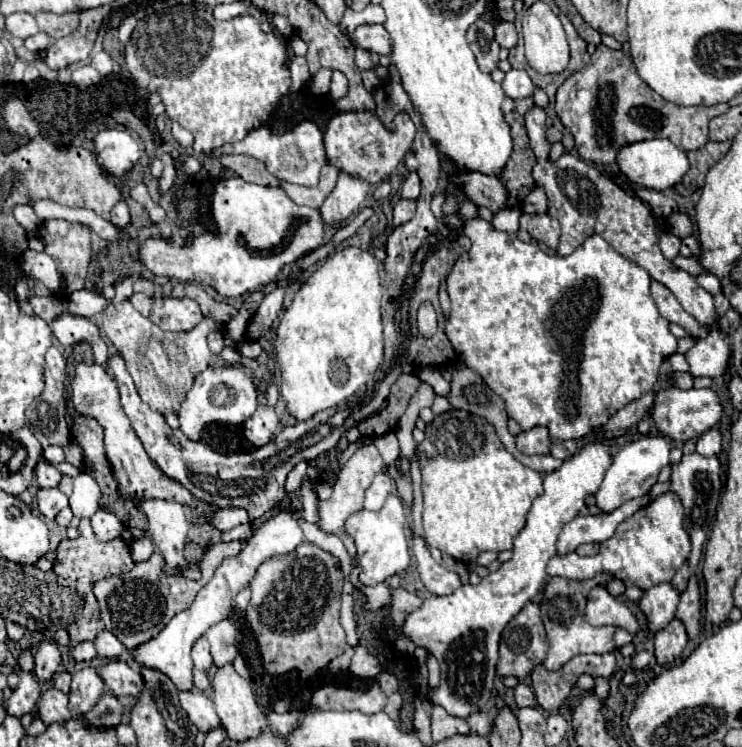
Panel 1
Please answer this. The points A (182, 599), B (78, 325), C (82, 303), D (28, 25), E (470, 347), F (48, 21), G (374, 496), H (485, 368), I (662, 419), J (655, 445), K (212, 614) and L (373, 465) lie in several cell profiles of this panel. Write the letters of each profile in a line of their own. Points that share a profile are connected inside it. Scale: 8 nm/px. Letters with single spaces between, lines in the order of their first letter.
A
B
C
D
E H
F
G
I
J
K
L

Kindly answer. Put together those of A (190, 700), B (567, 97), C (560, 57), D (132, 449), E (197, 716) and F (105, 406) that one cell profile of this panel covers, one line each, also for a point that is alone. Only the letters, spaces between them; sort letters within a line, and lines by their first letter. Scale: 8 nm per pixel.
A E
B
C
D F

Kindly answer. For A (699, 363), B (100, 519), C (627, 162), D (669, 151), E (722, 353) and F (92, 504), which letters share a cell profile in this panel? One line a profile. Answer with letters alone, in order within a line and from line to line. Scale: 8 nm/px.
A E
B
C D
F

